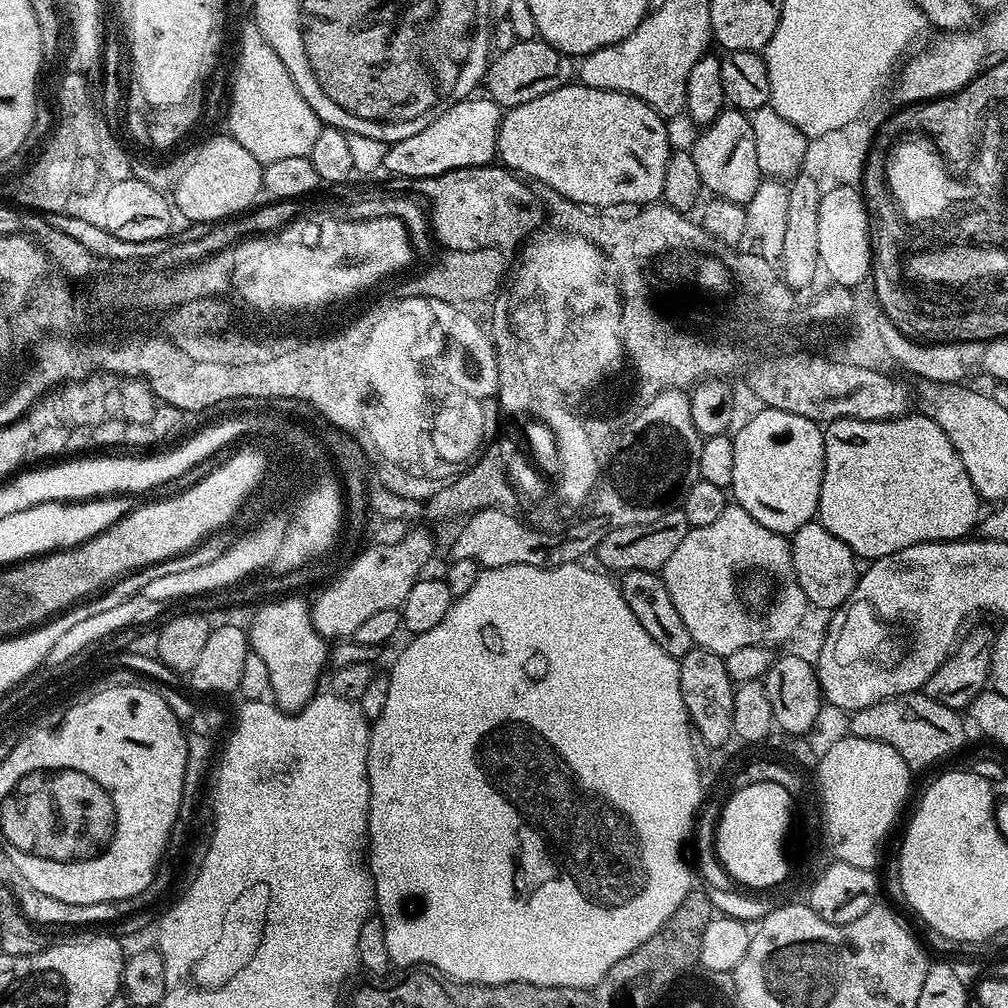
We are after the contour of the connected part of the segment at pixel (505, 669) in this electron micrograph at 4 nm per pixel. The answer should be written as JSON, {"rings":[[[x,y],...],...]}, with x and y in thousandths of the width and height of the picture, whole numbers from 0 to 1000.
{"rings":[[[572,558],[572,559],[569,559],[569,560],[559,560],[559,561],[558,561],[558,562],[554,562],[554,563],[553,563],[553,563],[535,563],[535,563],[534,563],[534,562],[522,562],[522,561],[521,561],[521,560],[511,560],[511,561],[510,561],[510,562],[498,562],[498,563],[497,563],[497,563],[481,563],[481,564],[479,564],[479,566],[477,566],[477,568],[476,568],[476,572],[475,572],[475,573],[474,573],[474,574],[472,574],[472,576],[471,576],[471,577],[470,577],[470,581],[466,581],[466,585],[462,585],[462,589],[458,589],[458,590],[457,590],[457,591],[453,591],[453,592],[451,592],[451,594],[449,594],[449,597],[448,597],[448,600],[447,600],[447,601],[446,601],[446,605],[445,605],[445,606],[444,606],[444,608],[443,608],[443,609],[442,609],[442,613],[438,613],[438,617],[435,617],[435,621],[431,621],[431,625],[423,625],[423,626],[422,626],[422,627],[419,627],[419,628],[416,628],[416,629],[413,629],[413,630],[410,630],[410,631],[409,631],[409,632],[408,632],[408,634],[409,634],[409,636],[407,636],[407,637],[406,637],[406,639],[405,639],[405,640],[403,640],[403,641],[402,641],[402,643],[401,643],[401,644],[399,644],[399,645],[398,645],[398,647],[397,647],[397,652],[395,652],[395,653],[394,653],[394,655],[393,655],[393,656],[391,656],[391,657],[390,657],[390,659],[389,659],[389,667],[388,667],[388,666],[387,666],[387,670],[386,670],[386,671],[385,671],[385,676],[386,676],[386,677],[387,677],[387,688],[383,688],[383,700],[382,700],[382,701],[381,701],[381,702],[380,702],[380,703],[379,703],[379,708],[375,708],[375,712],[374,712],[374,713],[373,713],[373,714],[370,714],[370,715],[368,715],[368,718],[367,718],[367,725],[366,725],[366,727],[365,727],[365,779],[366,779],[366,780],[367,780],[367,796],[366,796],[366,797],[365,797],[365,839],[364,839],[364,842],[363,842],[363,852],[364,852],[364,855],[365,855],[365,861],[366,861],[366,863],[368,863],[368,864],[369,864],[369,874],[370,874],[370,875],[371,875],[371,879],[372,879],[372,880],[373,880],[373,899],[372,899],[372,904],[373,904],[373,905],[374,905],[374,906],[375,906],[375,909],[376,909],[376,912],[378,912],[378,913],[380,913],[380,914],[381,914],[381,922],[382,922],[382,923],[383,923],[383,942],[387,942],[387,950],[388,950],[388,951],[389,951],[389,954],[390,954],[390,957],[393,957],[393,958],[396,958],[396,956],[405,956],[405,957],[401,957],[401,958],[424,958],[424,959],[425,959],[425,960],[426,960],[426,961],[429,961],[429,962],[432,962],[432,963],[433,963],[433,964],[434,964],[434,965],[437,965],[437,966],[439,966],[439,967],[440,967],[440,968],[441,968],[441,969],[444,969],[444,970],[447,970],[447,971],[448,971],[448,972],[449,972],[449,973],[452,973],[452,974],[455,974],[455,975],[458,975],[458,976],[472,976],[472,975],[474,975],[474,974],[475,974],[475,972],[505,972],[505,971],[512,971],[512,969],[519,969],[519,970],[521,970],[521,971],[524,971],[524,972],[533,972],[533,973],[539,973],[539,974],[541,974],[541,975],[553,975],[553,976],[581,976],[581,977],[583,977],[583,973],[588,973],[588,972],[591,972],[591,969],[592,969],[592,968],[595,968],[595,965],[596,965],[596,964],[599,964],[599,962],[600,962],[600,960],[606,960],[606,959],[607,959],[607,958],[608,958],[608,953],[611,953],[611,952],[612,952],[612,951],[613,951],[613,950],[615,950],[615,951],[617,951],[617,950],[621,950],[621,949],[622,949],[622,948],[623,948],[623,947],[625,947],[625,946],[626,946],[626,945],[627,945],[627,944],[628,944],[628,943],[629,943],[629,942],[633,942],[633,941],[634,941],[634,940],[635,940],[635,939],[637,939],[637,938],[638,938],[638,938],[639,938],[639,937],[641,937],[641,936],[643,936],[643,934],[644,934],[644,933],[646,933],[646,932],[647,932],[647,930],[648,930],[648,929],[650,929],[650,928],[652,928],[652,926],[654,926],[654,925],[655,925],[655,924],[656,924],[656,922],[658,922],[658,921],[659,921],[659,919],[660,919],[660,918],[661,918],[661,917],[662,917],[662,916],[663,916],[663,912],[664,912],[664,911],[666,911],[666,909],[667,909],[667,908],[668,908],[668,907],[669,907],[669,903],[673,903],[673,899],[677,899],[677,891],[681,891],[681,887],[682,887],[682,886],[683,886],[683,885],[685,885],[685,884],[688,884],[688,881],[688,881],[688,877],[687,877],[687,865],[686,865],[686,863],[685,863],[685,862],[683,862],[683,857],[682,857],[682,855],[681,855],[681,854],[679,854],[679,836],[681,836],[681,835],[682,835],[682,833],[683,833],[683,836],[684,836],[684,833],[685,833],[685,826],[686,826],[686,825],[687,825],[687,824],[688,824],[688,821],[688,821],[688,814],[689,814],[689,813],[690,813],[690,813],[691,813],[691,807],[692,807],[692,803],[693,803],[693,802],[694,802],[694,801],[695,801],[695,797],[696,797],[696,789],[695,789],[695,790],[694,790],[694,773],[696,773],[696,767],[695,767],[695,766],[694,766],[694,764],[693,764],[693,762],[692,762],[692,760],[691,760],[691,759],[690,759],[690,758],[689,758],[689,756],[688,756],[688,749],[688,749],[688,745],[687,745],[687,744],[685,744],[685,737],[684,737],[684,721],[685,721],[685,715],[684,715],[684,712],[683,712],[683,705],[682,705],[682,704],[681,704],[681,700],[680,700],[680,699],[679,699],[679,697],[678,697],[678,696],[677,696],[677,685],[676,685],[676,684],[675,684],[675,678],[674,678],[674,677],[673,677],[673,665],[674,665],[674,664],[675,664],[675,657],[674,657],[674,654],[672,654],[672,652],[670,652],[670,651],[666,651],[666,650],[665,650],[665,649],[661,649],[661,645],[657,645],[657,641],[653,641],[653,637],[649,637],[649,633],[645,633],[645,629],[641,629],[641,625],[637,625],[637,617],[633,617],[633,613],[629,613],[629,605],[625,605],[625,601],[624,601],[624,600],[623,600],[623,598],[622,598],[622,597],[621,597],[621,593],[620,593],[620,592],[619,592],[619,588],[618,588],[618,586],[617,586],[617,583],[616,583],[616,580],[615,580],[615,579],[614,579],[614,578],[612,578],[612,576],[611,576],[611,579],[610,579],[610,577],[609,577],[609,576],[607,576],[607,575],[610,575],[610,574],[608,574],[608,572],[607,572],[607,571],[606,571],[606,570],[603,570],[603,569],[600,569],[600,568],[599,568],[599,567],[598,567],[598,566],[595,566],[595,565],[592,565],[592,564],[591,564],[591,563],[590,563],[590,563],[587,563],[587,563],[588,563],[588,564],[587,564],[587,563],[578,563],[578,563],[579,563],[579,562],[580,562],[580,561],[579,561],[579,560],[578,560],[578,559],[575,559],[575,558]]]}

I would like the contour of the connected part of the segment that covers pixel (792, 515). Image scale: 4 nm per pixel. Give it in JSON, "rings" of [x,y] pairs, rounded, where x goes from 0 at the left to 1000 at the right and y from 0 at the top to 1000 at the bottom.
{"rings":[[[755,404],[753,408],[754,409],[748,410],[747,413],[744,414],[743,417],[731,427],[731,429],[728,429],[728,432],[726,433],[726,441],[728,442],[728,474],[724,481],[724,492],[729,499],[736,502],[736,506],[740,506],[740,510],[744,510],[744,514],[748,514],[748,518],[756,518],[756,522],[760,522],[760,526],[768,526],[775,530],[785,530],[791,528],[796,521],[803,519],[803,517],[811,511],[813,502],[813,487],[815,486],[815,474],[817,473],[817,430],[814,422],[811,420],[811,418],[805,417],[804,415],[796,415],[796,411],[780,411],[780,407],[768,407],[767,405],[759,404]]]}

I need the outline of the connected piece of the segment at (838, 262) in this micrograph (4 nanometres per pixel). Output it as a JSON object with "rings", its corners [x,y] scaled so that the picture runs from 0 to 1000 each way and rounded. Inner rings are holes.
{"rings":[[[835,185],[834,187],[822,187],[814,193],[813,203],[812,204],[812,250],[815,260],[818,261],[818,266],[823,270],[823,276],[842,284],[850,284],[856,278],[860,279],[863,274],[865,265],[865,236],[861,229],[861,204],[855,193],[854,188],[849,185]]]}

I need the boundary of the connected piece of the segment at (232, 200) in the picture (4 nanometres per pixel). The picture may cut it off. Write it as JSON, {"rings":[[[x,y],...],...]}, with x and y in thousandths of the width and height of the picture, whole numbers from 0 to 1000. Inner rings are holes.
{"rings":[[[228,133],[221,134],[204,140],[195,149],[194,156],[190,160],[186,160],[186,167],[174,185],[173,206],[178,213],[180,210],[184,214],[184,219],[195,222],[206,219],[223,219],[235,212],[245,211],[258,198],[256,196],[258,192],[260,193],[262,187],[262,167],[256,161],[256,157],[252,157],[252,153],[248,153],[248,149],[244,149],[244,145],[240,145]]]}

